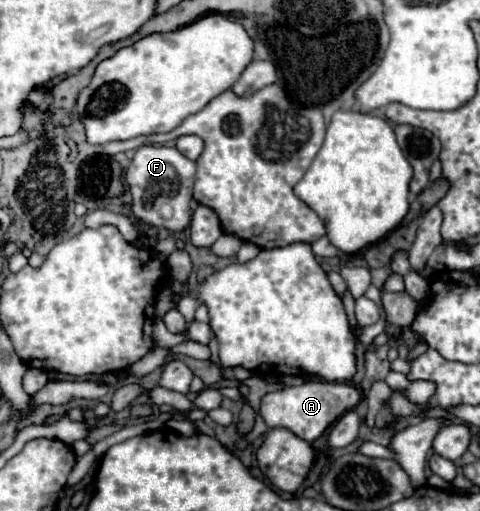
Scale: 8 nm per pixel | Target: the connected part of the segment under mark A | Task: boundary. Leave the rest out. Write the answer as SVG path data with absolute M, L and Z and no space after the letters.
M304 382L300 386L290 386L286 390L278 390L272 394L266 394L260 404L260 416L270 428L282 426L292 432L296 432L300 438L314 442L320 438L326 428L330 428L336 418L340 418L344 412L352 410L360 402L362 394L352 386L344 382Z

